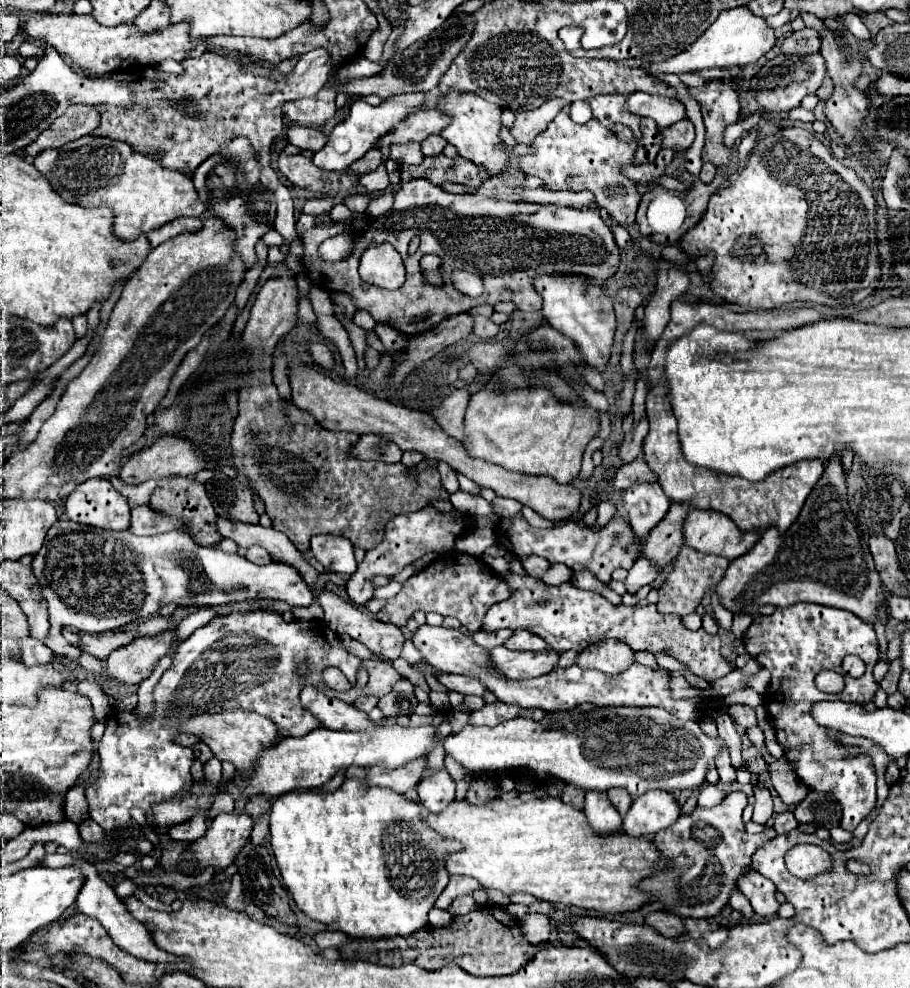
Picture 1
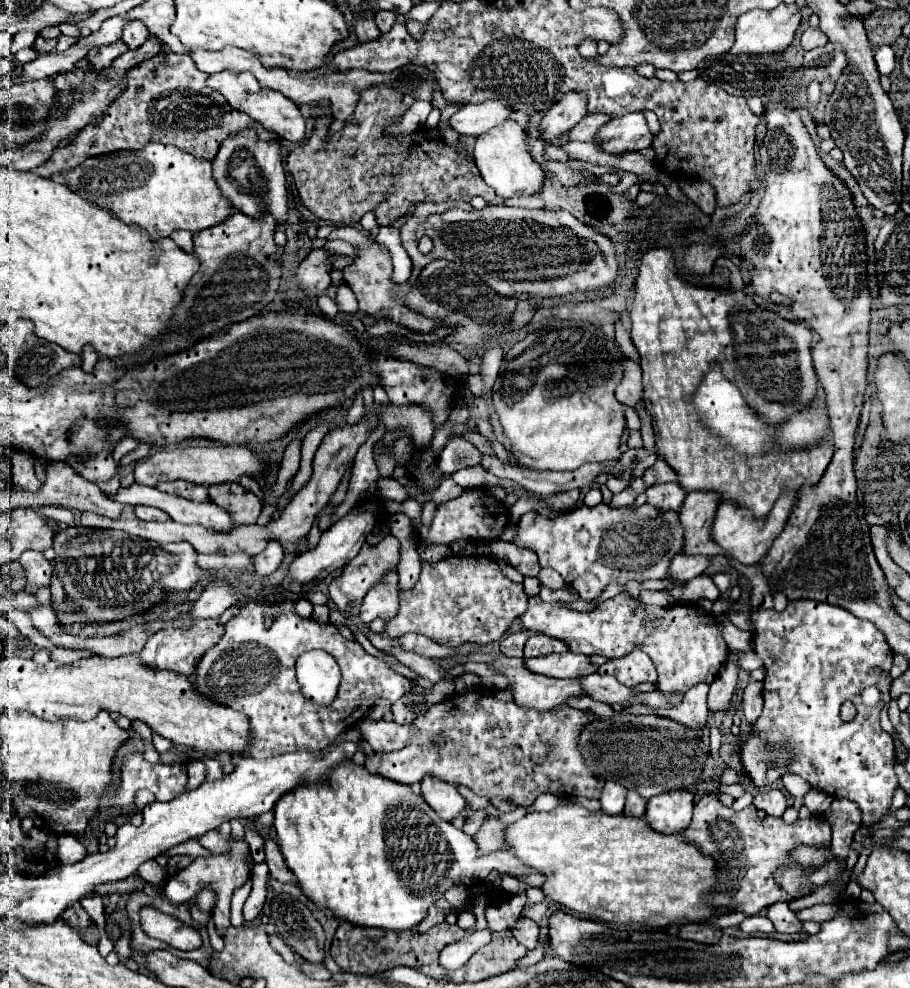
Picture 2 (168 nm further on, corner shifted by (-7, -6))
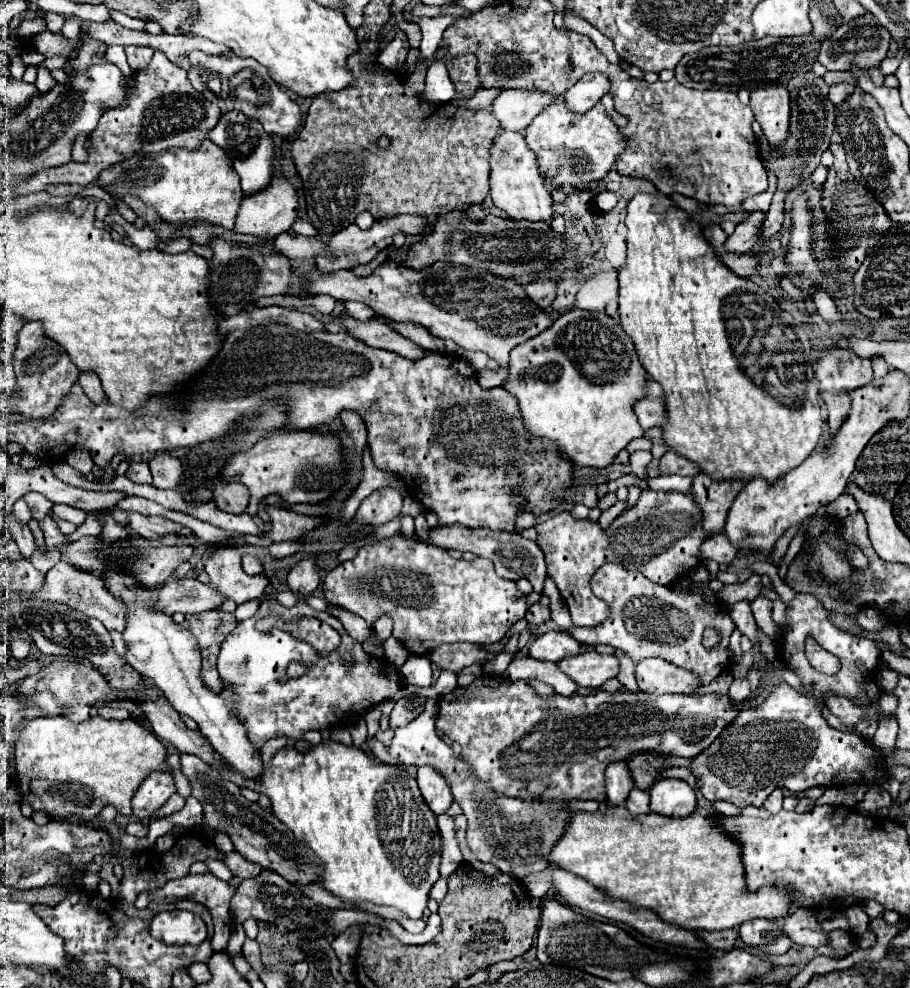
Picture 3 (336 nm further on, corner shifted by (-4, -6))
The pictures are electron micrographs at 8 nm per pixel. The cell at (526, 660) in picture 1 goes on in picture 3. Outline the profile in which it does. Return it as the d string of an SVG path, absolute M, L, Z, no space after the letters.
M583 651L573 657L557 661L557 667L577 681L581 687L601 687L607 679L617 677L619 661L615 655L599 655L597 651Z

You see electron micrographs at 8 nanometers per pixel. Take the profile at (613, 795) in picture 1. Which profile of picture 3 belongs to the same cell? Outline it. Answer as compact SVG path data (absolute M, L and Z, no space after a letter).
M633 789L625 801L625 807L629 809L629 813L633 815L641 815L641 813L649 813L649 793L641 791L641 789Z

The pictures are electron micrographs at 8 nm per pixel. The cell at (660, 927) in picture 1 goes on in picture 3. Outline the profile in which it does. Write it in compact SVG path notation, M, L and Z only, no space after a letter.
M725 929L725 931L697 931L697 937L703 939L711 949L729 951L729 949L735 947L737 931L735 929Z

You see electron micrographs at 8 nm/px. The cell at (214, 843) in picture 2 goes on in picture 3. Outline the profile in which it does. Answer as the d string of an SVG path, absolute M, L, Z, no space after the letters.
M231 851L231 853L225 853L225 865L233 871L233 879L229 881L231 885L239 885L243 879L249 879L249 877L255 877L261 873L261 867L257 867L255 863L249 863L245 861L239 853Z

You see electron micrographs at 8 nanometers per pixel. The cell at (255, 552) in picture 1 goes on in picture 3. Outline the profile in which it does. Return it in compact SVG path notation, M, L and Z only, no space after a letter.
M243 555L243 569L249 575L259 575L259 573L263 573L263 561L253 555Z

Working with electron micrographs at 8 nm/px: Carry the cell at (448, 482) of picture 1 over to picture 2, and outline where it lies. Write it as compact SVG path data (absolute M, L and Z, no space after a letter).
M456 437L452 439L444 451L440 453L440 469L446 473L446 475L452 475L456 471L460 471L462 467L472 467L472 465L478 465L480 463L480 451L476 447L472 447L472 443L464 441L462 437Z

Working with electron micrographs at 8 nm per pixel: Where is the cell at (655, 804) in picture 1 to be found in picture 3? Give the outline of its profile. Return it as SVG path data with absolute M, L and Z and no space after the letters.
M661 779L649 789L651 811L665 817L687 817L695 811L695 791L681 779Z

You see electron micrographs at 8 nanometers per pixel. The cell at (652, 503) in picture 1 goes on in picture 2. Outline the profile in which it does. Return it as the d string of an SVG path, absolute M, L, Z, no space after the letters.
M658 483L646 489L648 495L648 503L656 505L660 509L674 509L678 511L680 505L686 499L684 487L680 483Z

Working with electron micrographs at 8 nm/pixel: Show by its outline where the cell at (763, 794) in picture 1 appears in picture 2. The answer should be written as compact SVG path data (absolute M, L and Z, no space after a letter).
M764 787L764 789L758 789L758 793L754 795L752 805L756 809L764 811L766 815L782 817L782 813L788 807L788 799L786 799L786 795L780 789L776 789L776 787Z

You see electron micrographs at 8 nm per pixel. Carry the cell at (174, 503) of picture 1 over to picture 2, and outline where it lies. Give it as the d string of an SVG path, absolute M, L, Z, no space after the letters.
M166 481L158 485L160 491L166 493L176 493L184 499L190 501L208 501L208 491L204 485L196 485L196 483L188 483L188 481Z

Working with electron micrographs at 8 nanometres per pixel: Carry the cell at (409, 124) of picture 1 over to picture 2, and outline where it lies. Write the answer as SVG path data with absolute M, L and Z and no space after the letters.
M498 101L464 105L452 115L450 127L454 127L462 135L482 135L484 131L490 131L492 127L504 123L512 115L512 111L512 107Z

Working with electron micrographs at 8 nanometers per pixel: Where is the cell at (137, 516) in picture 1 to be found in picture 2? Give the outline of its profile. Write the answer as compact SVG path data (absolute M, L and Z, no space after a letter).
M138 505L138 507L134 507L134 513L142 521L168 521L168 515L162 509L156 509L156 507Z

